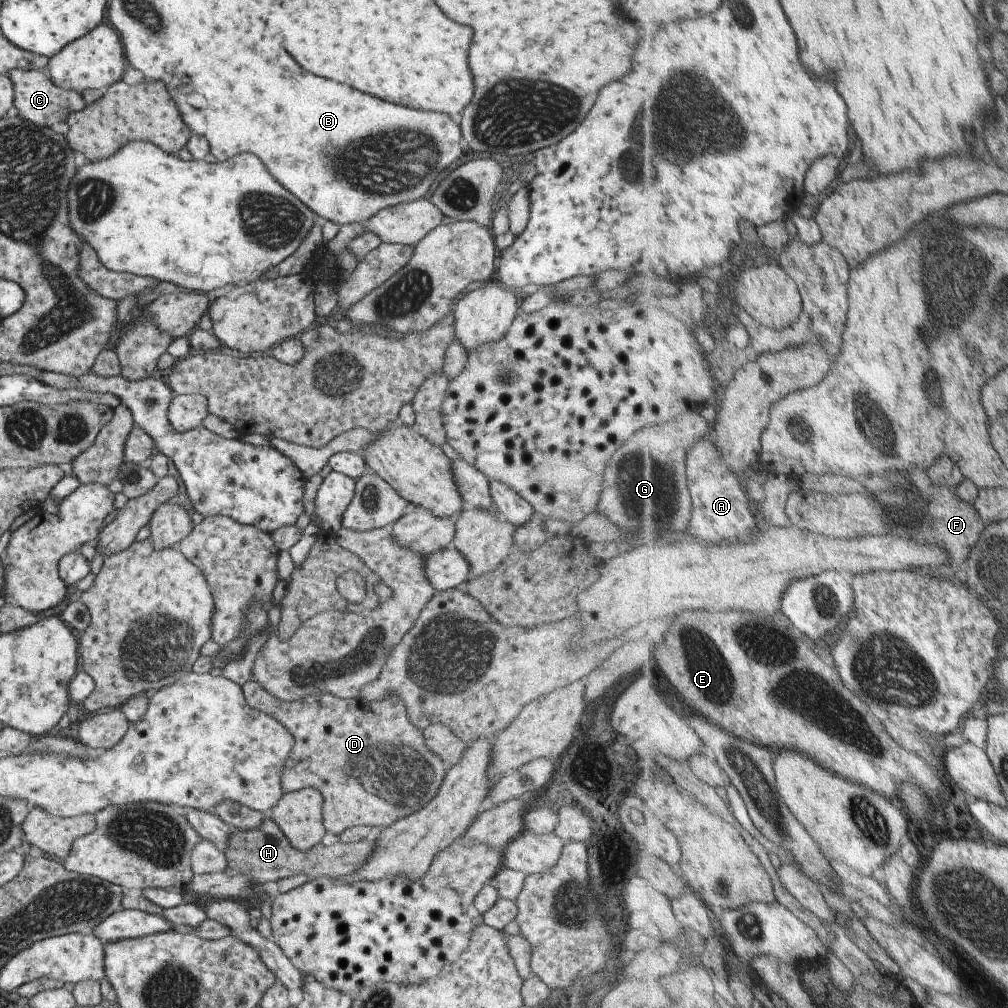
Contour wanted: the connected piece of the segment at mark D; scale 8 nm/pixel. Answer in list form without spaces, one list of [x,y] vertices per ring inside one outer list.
[[[255,681],[246,682],[241,693],[248,707],[274,718],[292,736],[292,747],[280,770],[283,793],[314,788],[322,796],[322,825],[325,832],[338,835],[351,827],[370,827],[373,832],[387,828],[401,817],[420,809],[436,795],[445,770],[439,757],[427,750],[422,730],[409,724],[399,695],[387,690],[382,699],[342,699],[331,693],[313,693],[294,701],[280,701]]]

